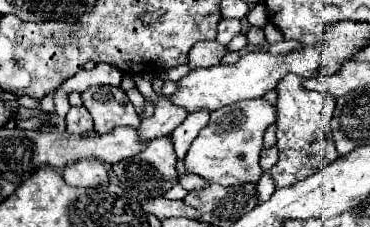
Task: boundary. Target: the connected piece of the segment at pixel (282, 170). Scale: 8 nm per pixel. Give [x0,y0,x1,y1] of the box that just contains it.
[269,75,337,187]

